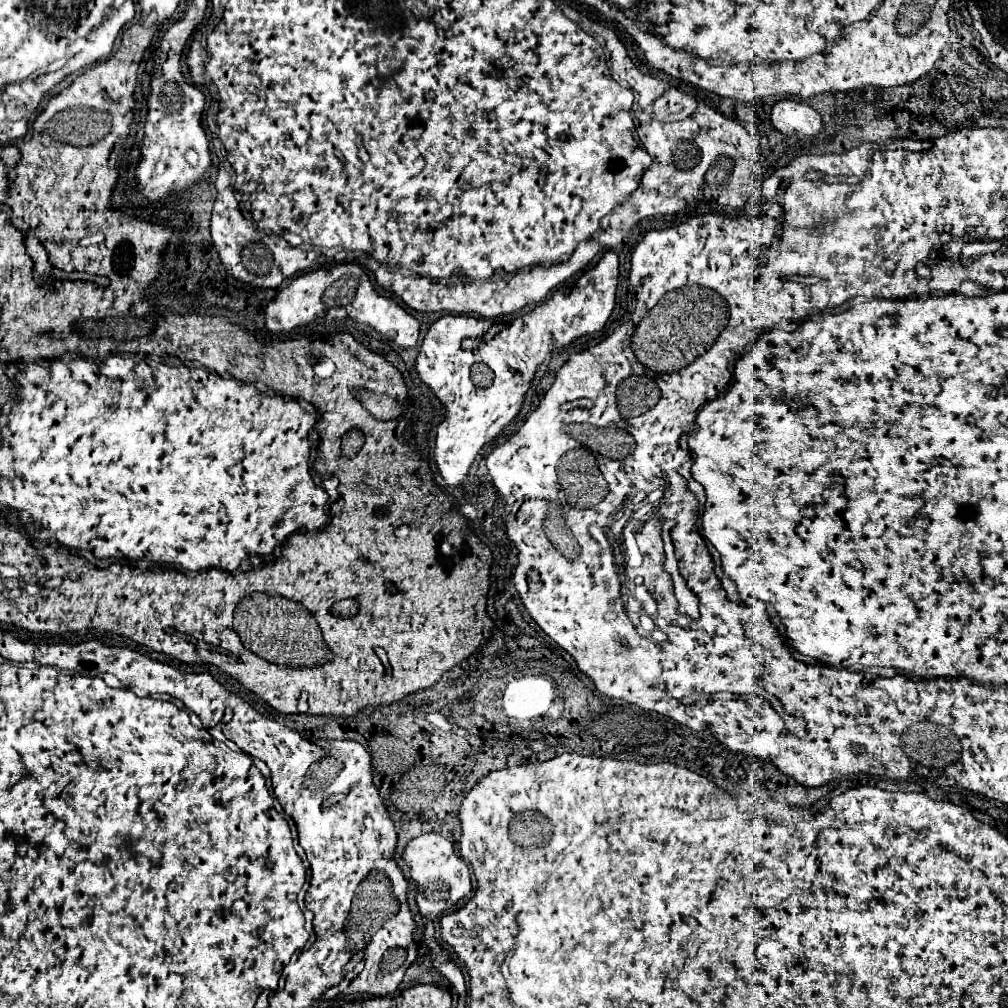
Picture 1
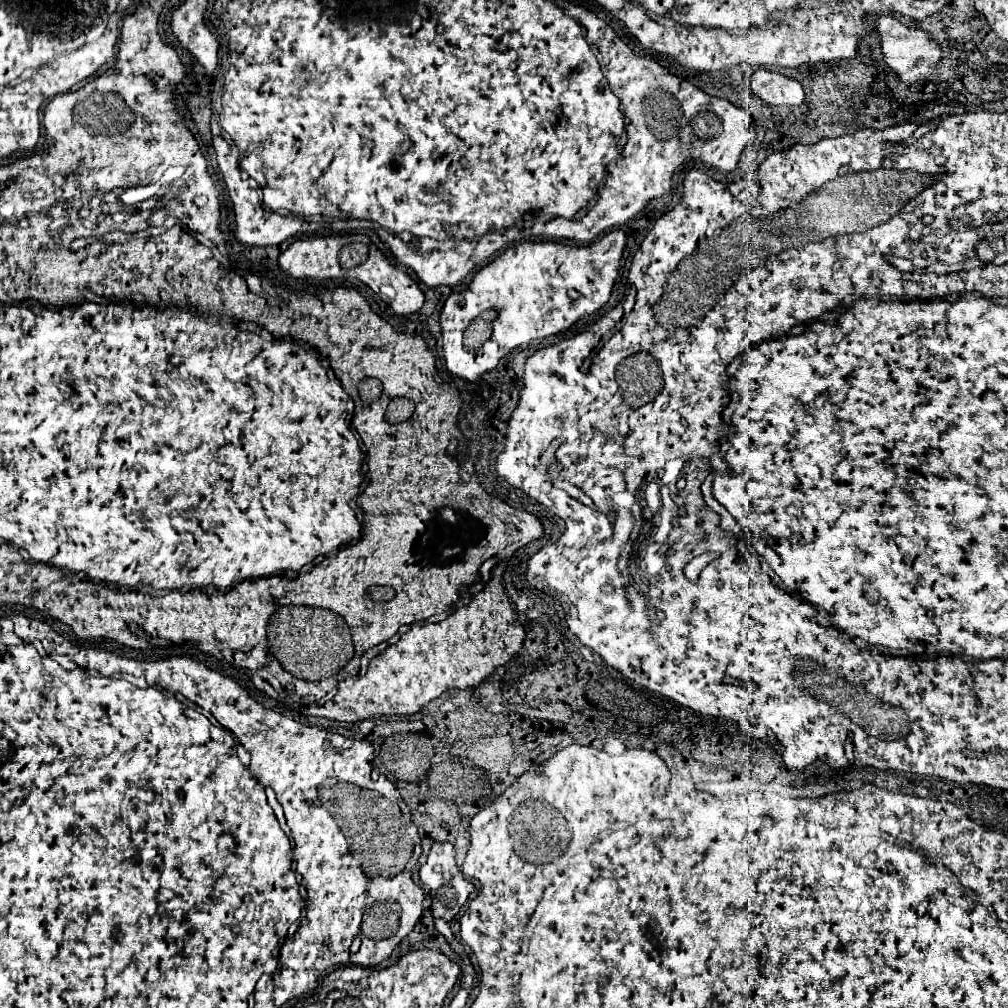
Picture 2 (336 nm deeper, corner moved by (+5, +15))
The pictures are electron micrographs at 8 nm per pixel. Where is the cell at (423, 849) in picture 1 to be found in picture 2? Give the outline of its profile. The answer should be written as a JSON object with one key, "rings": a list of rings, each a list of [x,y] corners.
{"rings":[[[435,842],[435,844],[431,846],[431,852],[429,852],[427,862],[419,868],[419,878],[421,878],[421,882],[423,882],[423,884],[429,888],[429,892],[431,892],[431,912],[433,912],[437,930],[445,936],[445,940],[451,944],[451,948],[453,948],[453,950],[463,958],[463,962],[465,962],[463,980],[475,980],[475,970],[473,970],[473,966],[471,966],[471,962],[469,962],[469,956],[465,954],[463,944],[455,940],[455,936],[453,936],[453,932],[451,932],[451,928],[449,928],[449,922],[453,920],[453,916],[461,910],[461,906],[465,904],[465,900],[467,900],[469,894],[473,892],[473,884],[471,884],[467,878],[463,878],[463,874],[459,872],[459,868],[457,868],[457,864],[455,864],[455,850],[453,850],[453,844],[449,844],[449,842]]]}

